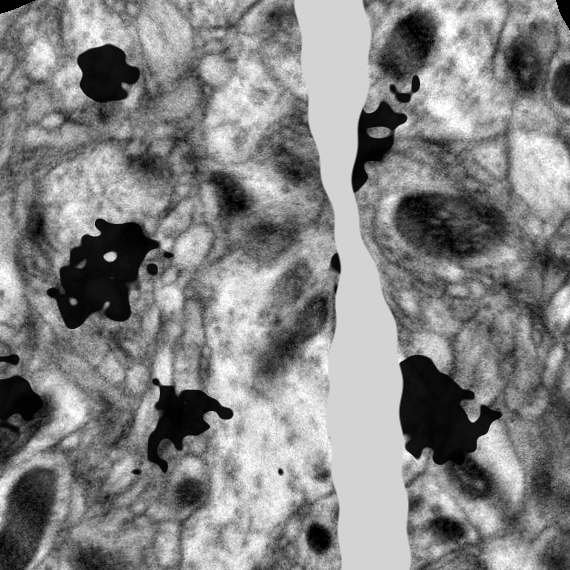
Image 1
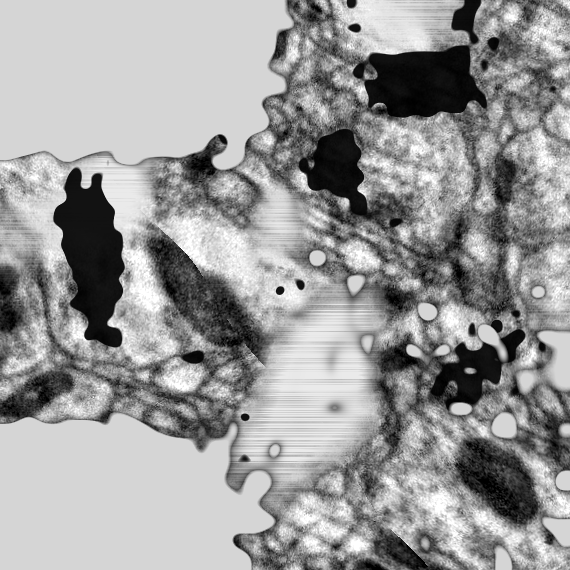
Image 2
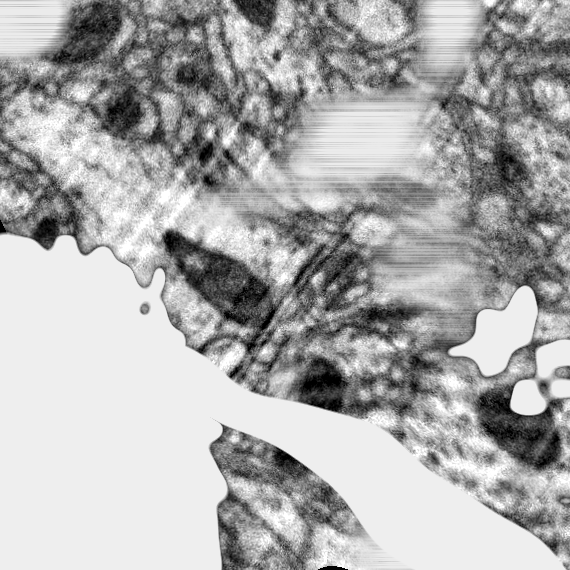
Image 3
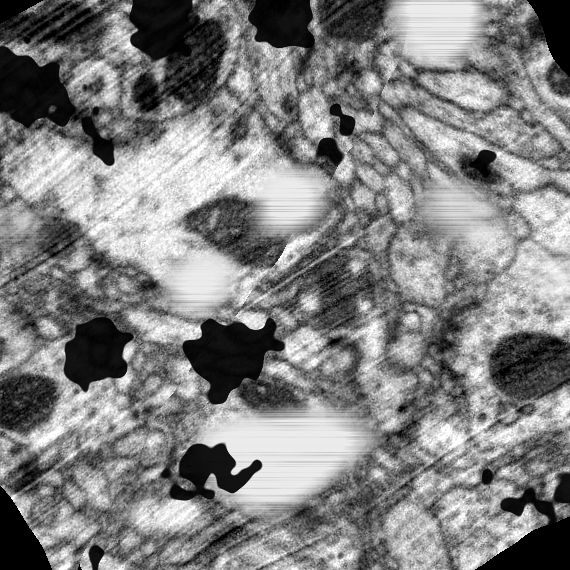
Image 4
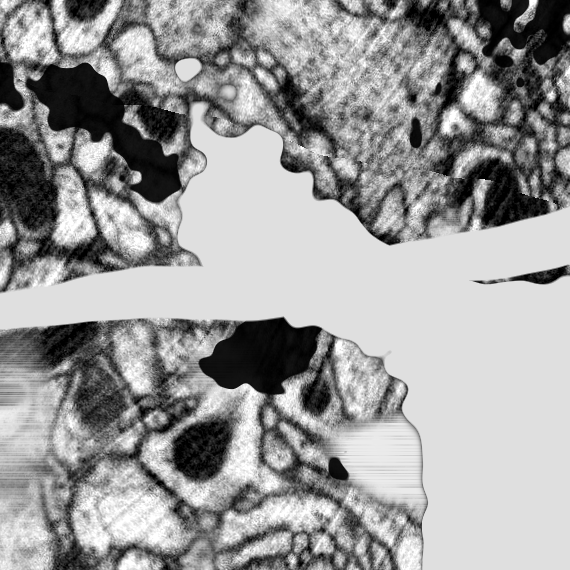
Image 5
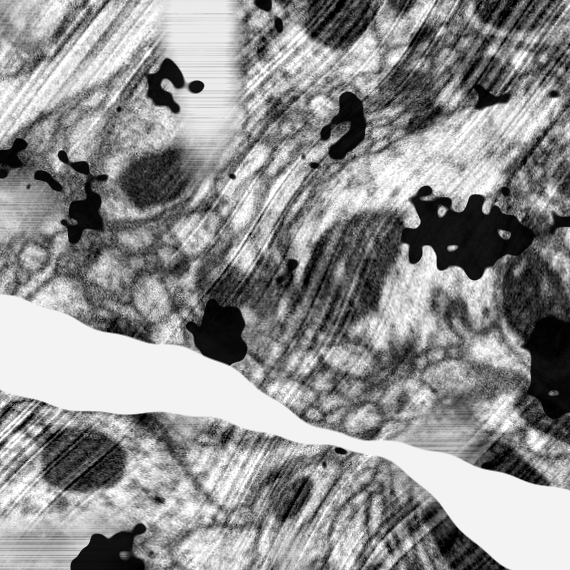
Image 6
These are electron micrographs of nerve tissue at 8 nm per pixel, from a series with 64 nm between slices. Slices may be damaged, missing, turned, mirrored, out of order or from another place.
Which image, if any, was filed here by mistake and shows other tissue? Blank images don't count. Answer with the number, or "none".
5

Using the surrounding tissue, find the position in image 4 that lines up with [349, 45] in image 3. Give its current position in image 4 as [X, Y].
[87, 482]

